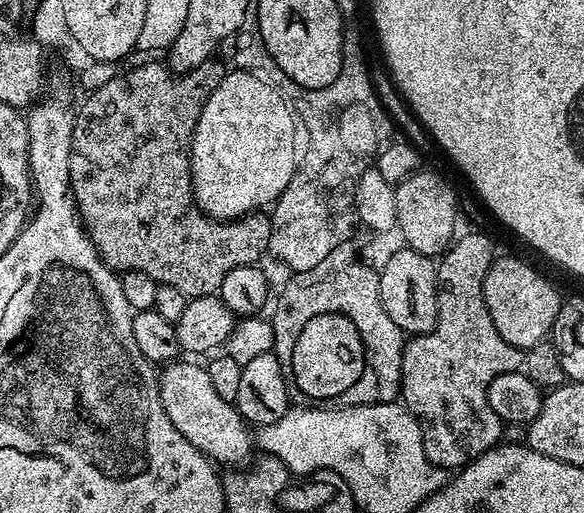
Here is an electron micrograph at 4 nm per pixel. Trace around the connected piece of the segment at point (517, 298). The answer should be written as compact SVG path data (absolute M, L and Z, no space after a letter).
M504 256L501 260L500 257L493 259L486 274L484 301L498 334L502 334L510 346L527 350L549 339L554 318L558 318L562 296L556 293L555 286L542 273L535 272L526 261Z

